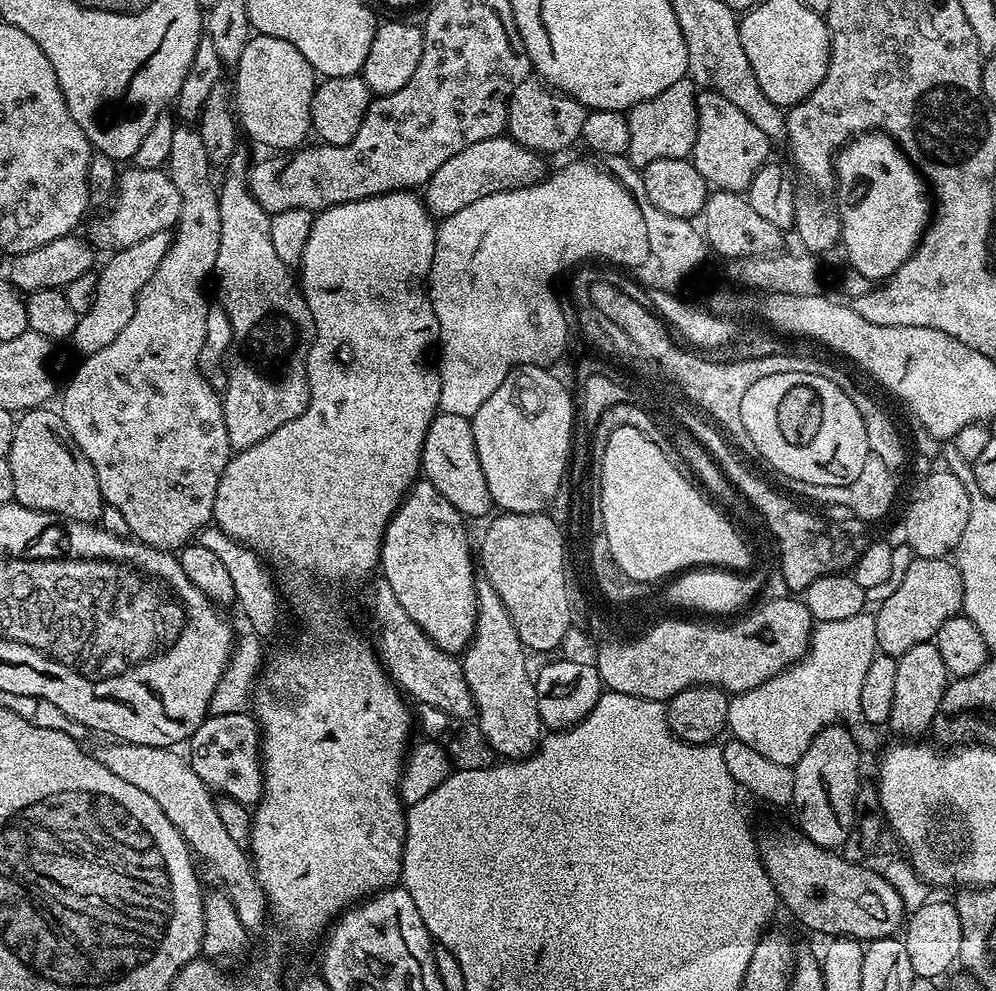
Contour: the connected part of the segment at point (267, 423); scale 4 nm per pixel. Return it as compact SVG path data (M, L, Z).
M237 150L232 157L228 159L224 181L219 181L218 195L220 198L220 217L222 218L222 238L218 242L218 258L214 269L214 284L216 280L216 296L218 299L218 307L226 312L230 318L230 330L232 331L232 345L226 357L226 367L228 370L228 381L222 389L222 399L224 401L224 421L226 422L226 434L230 438L233 449L239 450L249 448L254 442L260 442L262 438L266 438L266 434L272 434L274 430L278 430L278 426L286 426L286 422L290 422L294 418L298 418L298 414L302 414L302 410L306 410L308 405L308 379L306 378L306 370L304 362L308 359L308 349L302 343L296 344L296 339L312 328L312 315L304 301L304 293L298 287L298 280L295 275L290 273L289 265L282 262L282 258L278 258L278 254L274 251L272 239L270 238L270 226L272 221L270 214L266 210L262 210L262 206L258 206L258 202L252 196L252 191L248 188L248 169L250 160L242 154L243 151Z

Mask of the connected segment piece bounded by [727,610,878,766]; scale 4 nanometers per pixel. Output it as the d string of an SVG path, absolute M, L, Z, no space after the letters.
M871 611L859 612L854 614L854 618L842 618L839 622L816 624L804 657L790 665L785 672L762 682L762 686L737 692L729 699L727 731L771 762L795 766L798 758L806 754L806 746L810 746L810 742L814 742L816 735L826 726L839 723L851 726L863 721L862 682L876 655L876 617Z

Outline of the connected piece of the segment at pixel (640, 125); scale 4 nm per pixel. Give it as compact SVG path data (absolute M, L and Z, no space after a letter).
M685 78L662 90L662 94L654 94L654 98L646 98L628 109L626 115L630 126L630 146L626 155L635 168L642 170L658 158L682 160L691 157L698 134L697 91L697 85Z

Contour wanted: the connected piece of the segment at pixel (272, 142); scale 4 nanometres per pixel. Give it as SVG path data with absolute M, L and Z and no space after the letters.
M256 34L246 42L246 50L242 50L242 58L238 58L234 72L234 111L239 127L243 131L245 128L250 139L265 144L268 150L295 150L301 147L307 141L304 139L310 136L310 106L318 83L318 74L310 66L310 62L306 62L306 58L302 58L302 54L298 54L298 50L290 46L290 42Z

